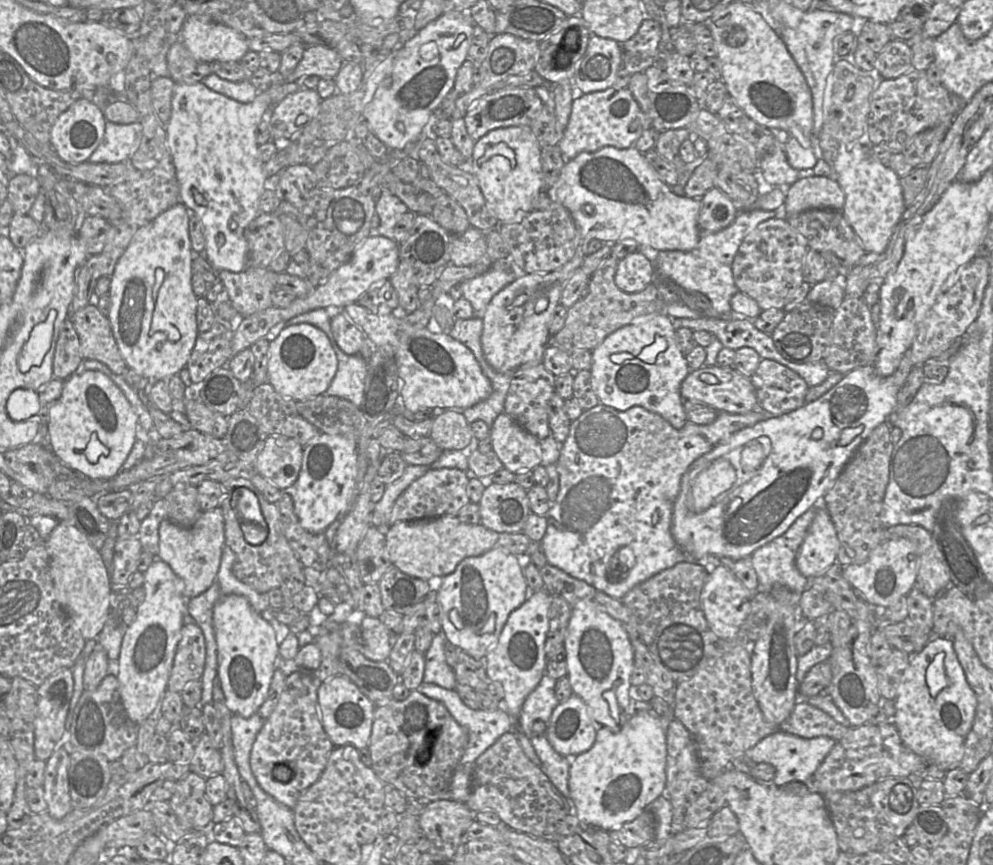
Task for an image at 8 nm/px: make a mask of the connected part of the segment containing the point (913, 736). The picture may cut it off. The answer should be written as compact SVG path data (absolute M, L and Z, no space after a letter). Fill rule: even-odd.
M934 636L920 651L910 655L910 663L902 675L897 690L897 711L892 722L898 729L903 743L909 749L947 772L959 767L963 759L965 740L975 720L977 696L967 682L952 639Z

